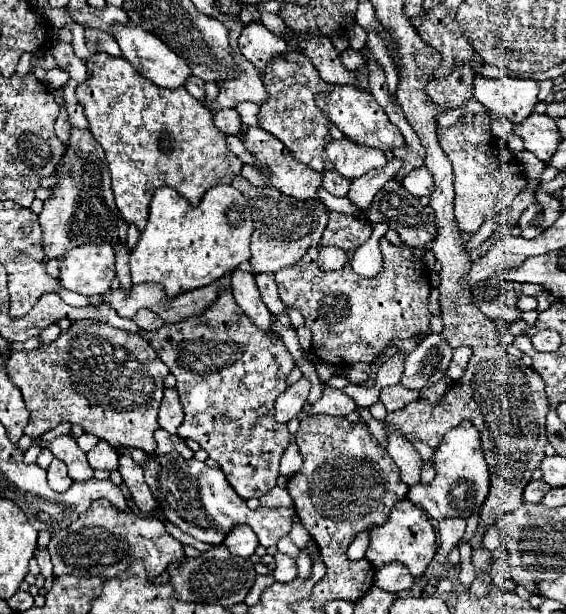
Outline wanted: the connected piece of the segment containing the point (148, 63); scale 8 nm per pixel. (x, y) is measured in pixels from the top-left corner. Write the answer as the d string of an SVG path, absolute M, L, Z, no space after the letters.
M114 23L112 25L112 37L118 41L122 57L146 79L150 79L152 83L166 87L166 89L176 89L180 85L184 85L186 77L190 77L190 69L186 65L186 61L182 61L182 57L178 57L172 49L168 49L158 37L154 37L150 31L144 31L138 25L120 25Z

